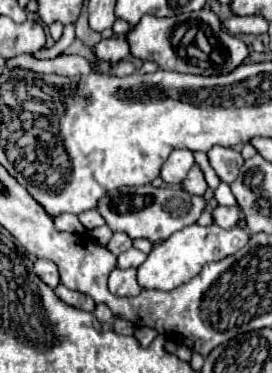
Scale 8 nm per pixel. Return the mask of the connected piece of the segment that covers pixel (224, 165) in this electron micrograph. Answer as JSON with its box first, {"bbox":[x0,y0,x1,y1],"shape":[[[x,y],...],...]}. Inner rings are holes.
{"bbox":[207,146,243,184],"shape":[[[213,146],[207,152],[207,158],[209,158],[211,168],[217,172],[217,176],[225,184],[231,184],[237,178],[239,166],[243,164],[243,158],[241,158],[241,154],[237,150],[223,148],[223,146]]]}

